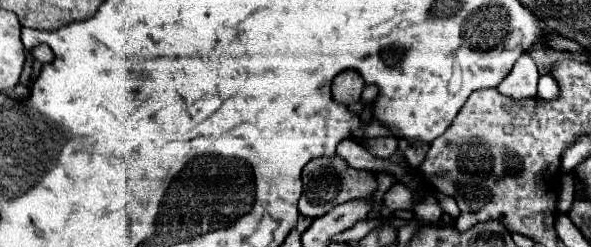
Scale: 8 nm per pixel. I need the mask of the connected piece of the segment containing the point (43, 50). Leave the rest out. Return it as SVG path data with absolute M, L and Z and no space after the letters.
M48 44L36 46L36 48L32 50L32 56L34 56L34 60L38 60L40 64L46 64L46 62L50 62L50 60L54 58L54 54L52 54L52 50L50 50Z

